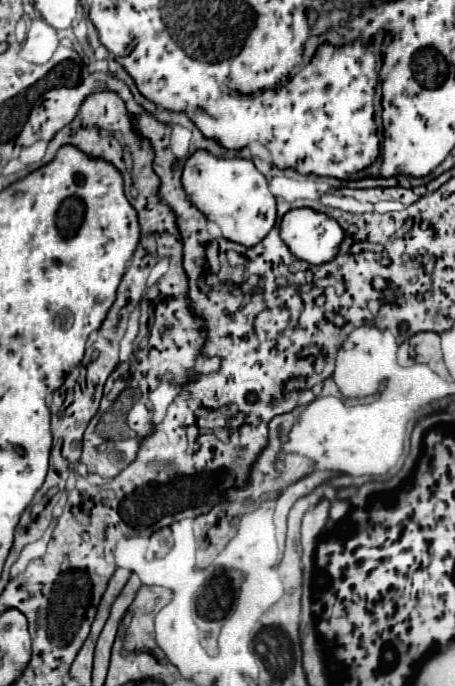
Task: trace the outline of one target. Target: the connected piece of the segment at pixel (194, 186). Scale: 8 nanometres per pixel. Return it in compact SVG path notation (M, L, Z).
M197 150L187 158L181 177L183 188L191 202L215 222L223 238L243 246L259 244L275 226L275 196L269 192L267 178L245 158L215 157L207 150Z

